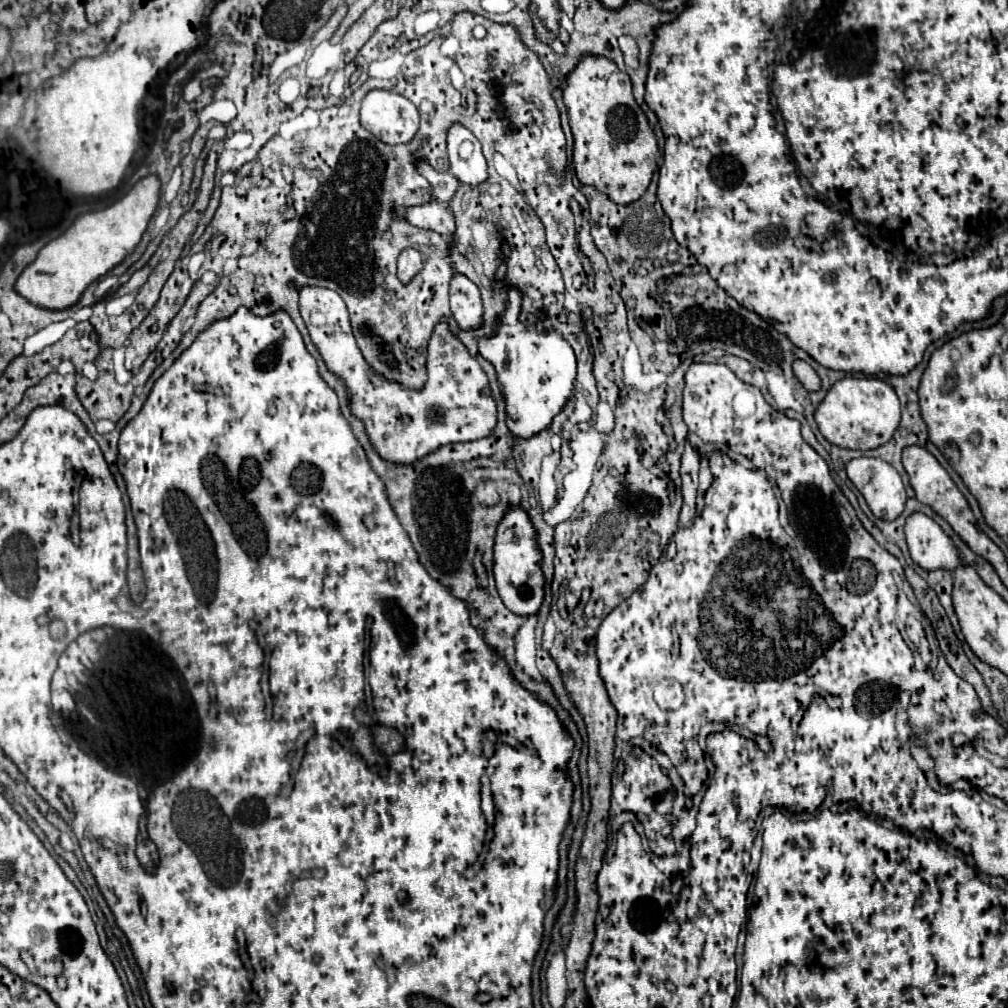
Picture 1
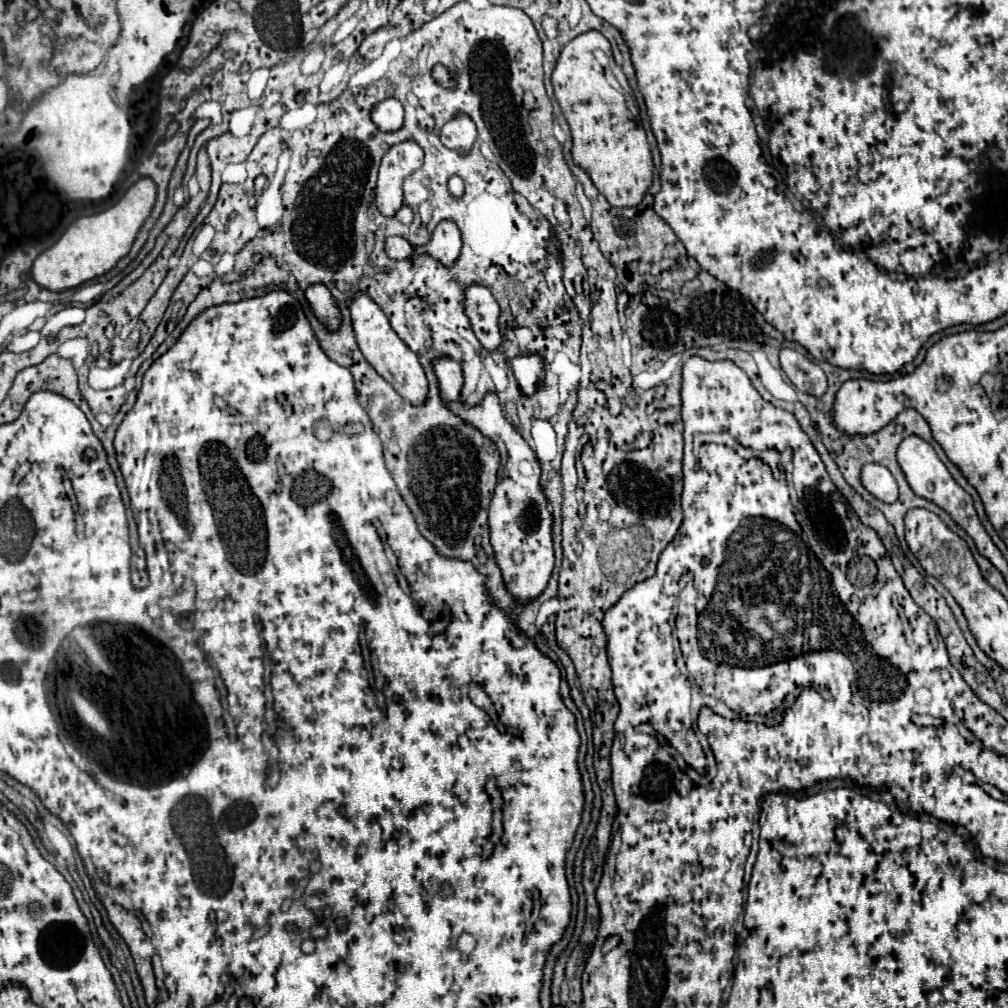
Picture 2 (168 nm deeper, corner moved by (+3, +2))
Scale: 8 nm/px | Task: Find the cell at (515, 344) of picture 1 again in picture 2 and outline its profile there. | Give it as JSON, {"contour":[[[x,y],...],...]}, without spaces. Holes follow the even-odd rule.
{"contour":[[[528,354],[528,356],[518,356],[514,360],[508,360],[508,366],[514,370],[522,394],[526,396],[534,394],[536,384],[544,374],[544,368],[542,368],[544,360],[538,354]]]}

